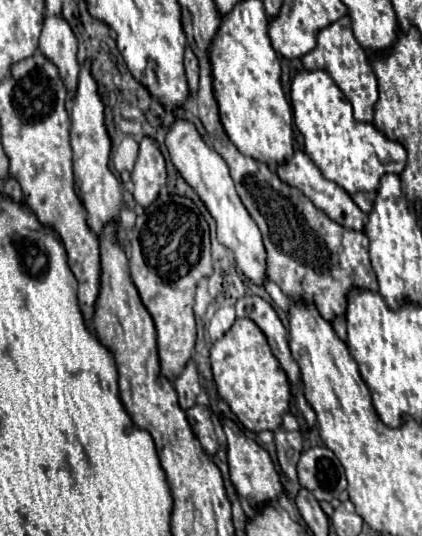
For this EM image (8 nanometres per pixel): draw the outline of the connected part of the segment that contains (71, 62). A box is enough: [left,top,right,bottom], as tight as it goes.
[39,16,81,100]

